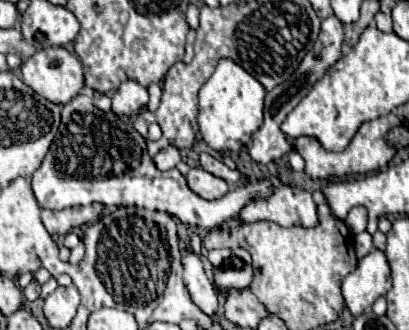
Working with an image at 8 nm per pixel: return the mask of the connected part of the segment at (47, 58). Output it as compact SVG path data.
M53 46L53 48L45 48L45 50L37 50L31 58L27 58L21 68L19 68L21 80L33 88L37 94L41 94L43 98L55 102L55 104L65 104L71 98L75 98L83 84L83 66L79 62L79 58L75 54L71 54L69 50L61 48L61 46Z

